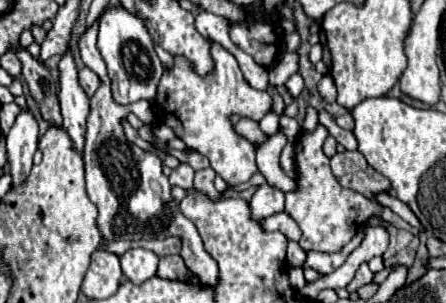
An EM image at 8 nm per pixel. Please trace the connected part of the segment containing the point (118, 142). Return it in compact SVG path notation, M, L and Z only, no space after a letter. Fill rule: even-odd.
M97 22L93 24L91 30L87 30L81 38L79 38L79 50L81 50L81 60L85 62L87 68L91 68L99 80L101 80L101 86L97 88L97 92L93 94L91 98L91 112L87 116L87 132L85 132L85 152L83 152L83 158L85 158L85 180L87 180L87 194L91 198L91 202L97 206L99 210L99 216L97 216L97 224L99 224L99 230L103 234L105 240L113 240L113 238L121 238L121 240L151 240L151 238L167 238L167 236L177 236L181 238L183 242L183 250L181 250L181 256L187 264L187 268L197 274L201 278L201 284L207 284L207 286L213 286L217 282L217 264L215 260L203 250L203 242L195 230L195 224L191 220L187 220L179 208L179 200L175 200L171 196L171 184L169 184L169 178L161 172L161 166L163 162L155 156L155 154L149 154L145 150L141 150L139 146L131 144L127 138L125 138L125 130L123 130L123 120L127 120L127 116L131 112L143 112L143 110L149 110L153 108L151 102L147 100L141 100L141 102L135 102L135 104L115 104L115 100L111 100L111 80L107 80L107 64L103 64L103 56L95 44L97 40Z

